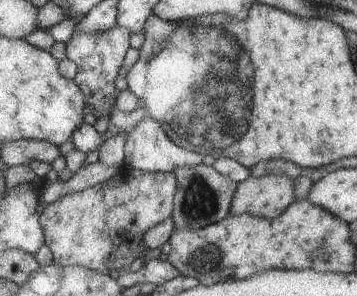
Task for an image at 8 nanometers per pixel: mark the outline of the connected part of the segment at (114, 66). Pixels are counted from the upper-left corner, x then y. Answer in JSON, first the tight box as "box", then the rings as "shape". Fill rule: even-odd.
{"box":[67,25,130,118],"shape":[[[115,25],[113,28],[99,31],[98,33],[84,33],[77,31],[67,42],[67,58],[79,64],[81,72],[77,75],[76,81],[82,86],[86,99],[91,106],[94,106],[95,116],[110,118],[114,108],[114,100],[119,91],[115,89],[115,79],[119,76],[119,68],[125,58],[125,53],[130,47],[130,30]]]}

